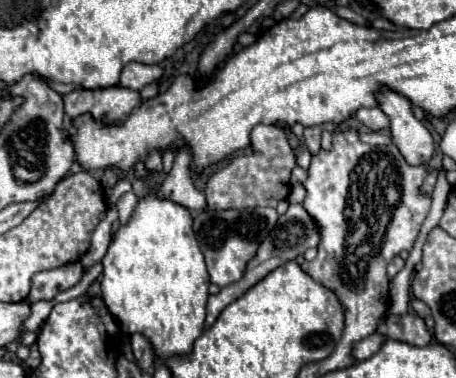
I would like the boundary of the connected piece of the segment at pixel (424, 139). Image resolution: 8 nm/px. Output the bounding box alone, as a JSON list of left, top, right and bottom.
[378,91,434,165]

